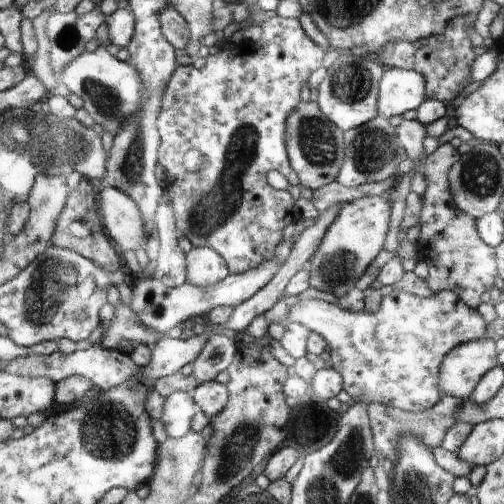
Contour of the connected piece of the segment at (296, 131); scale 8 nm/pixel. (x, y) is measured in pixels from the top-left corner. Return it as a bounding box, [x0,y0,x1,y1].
[287,99,344,191]

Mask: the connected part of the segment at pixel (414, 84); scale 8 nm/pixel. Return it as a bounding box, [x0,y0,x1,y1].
[380,68,427,117]

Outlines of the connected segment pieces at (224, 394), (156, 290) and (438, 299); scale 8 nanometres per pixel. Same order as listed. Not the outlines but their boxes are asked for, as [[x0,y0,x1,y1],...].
[[193,379,232,420],[131,258,280,332],[287,290,487,412]]

